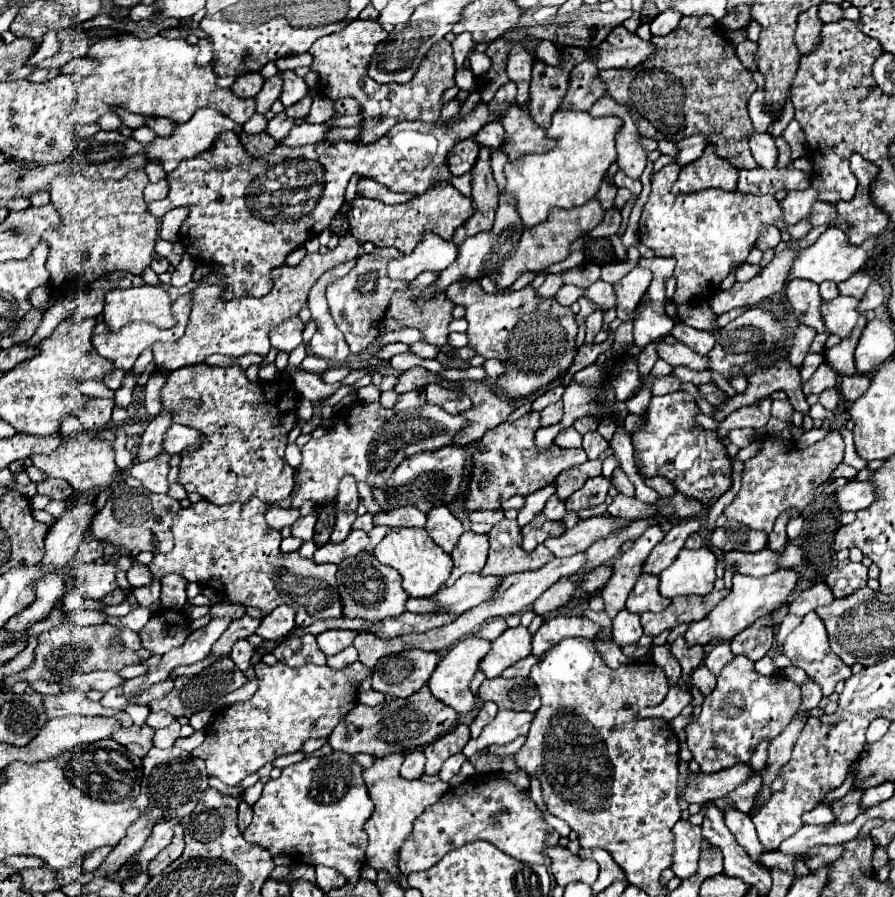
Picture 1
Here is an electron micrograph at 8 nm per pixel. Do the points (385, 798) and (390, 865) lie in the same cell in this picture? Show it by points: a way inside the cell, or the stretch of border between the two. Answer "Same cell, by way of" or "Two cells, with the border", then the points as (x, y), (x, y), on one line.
Same cell, by way of (385, 858)

